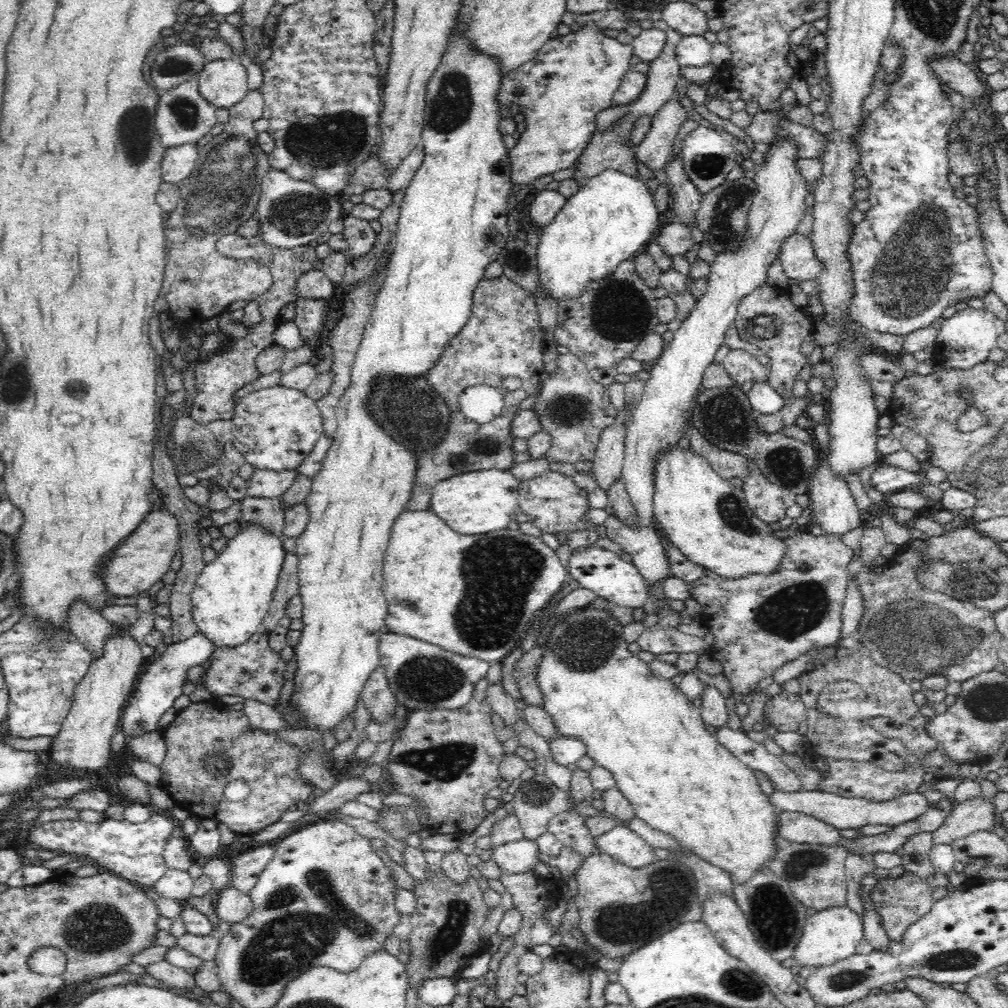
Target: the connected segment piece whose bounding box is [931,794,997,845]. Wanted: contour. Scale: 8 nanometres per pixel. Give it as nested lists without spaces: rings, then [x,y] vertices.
[[[980,796],[958,802],[945,818],[944,824],[932,833],[935,844],[952,844],[953,839],[962,838],[976,831],[994,831],[997,827],[994,799]]]

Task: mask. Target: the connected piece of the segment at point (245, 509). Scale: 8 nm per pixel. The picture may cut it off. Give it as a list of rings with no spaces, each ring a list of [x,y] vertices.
[[[246,495],[242,500],[242,517],[250,523],[258,523],[267,531],[278,535],[282,540],[286,537],[283,533],[285,513],[289,507],[278,498],[254,498]]]

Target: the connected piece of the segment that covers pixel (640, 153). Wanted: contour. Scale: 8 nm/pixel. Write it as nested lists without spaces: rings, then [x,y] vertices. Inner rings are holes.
[[[677,98],[668,99],[652,116],[652,126],[644,136],[642,142],[638,144],[637,157],[652,171],[664,170],[673,152],[676,133],[680,126],[687,120],[687,108],[684,107]]]

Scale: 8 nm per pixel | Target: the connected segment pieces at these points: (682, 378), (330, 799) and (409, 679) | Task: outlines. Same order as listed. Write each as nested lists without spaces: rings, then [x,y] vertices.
[[[791,141],[770,144],[765,163],[755,168],[757,184],[750,207],[746,232],[735,251],[716,254],[709,266],[710,286],[704,296],[697,300],[694,310],[680,327],[673,332],[673,339],[666,344],[662,354],[648,366],[650,378],[645,380],[645,389],[640,402],[633,407],[631,421],[625,436],[625,455],[621,466],[621,479],[630,501],[633,520],[619,519],[611,510],[604,528],[610,540],[620,545],[624,556],[652,586],[666,581],[671,576],[668,553],[654,513],[655,462],[664,452],[674,449],[680,436],[690,423],[691,410],[702,382],[704,371],[714,360],[716,351],[724,344],[724,334],[733,323],[737,308],[758,286],[766,282],[770,264],[779,258],[780,247],[805,216],[804,198],[811,192],[810,185],[797,168],[798,159]]]
[[[361,776],[346,777],[338,781],[328,792],[319,793],[308,802],[306,814],[318,815],[330,810],[337,810],[346,802],[357,800],[363,792],[370,792],[373,788],[370,783]]]
[[[388,632],[379,640],[380,665],[385,668],[393,697],[407,711],[460,710],[475,696],[475,687],[486,677],[491,663],[454,653],[431,642]]]

